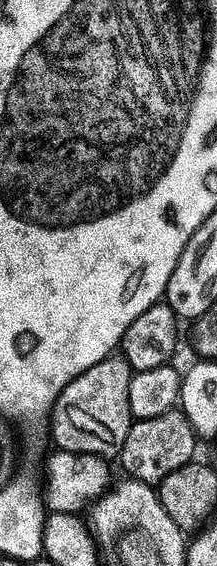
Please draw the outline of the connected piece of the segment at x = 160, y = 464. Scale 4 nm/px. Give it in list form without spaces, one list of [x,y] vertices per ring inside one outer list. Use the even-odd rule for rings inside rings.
[[[175,409],[152,420],[137,420],[128,433],[128,441],[124,441],[120,464],[129,478],[157,488],[164,477],[170,477],[176,473],[176,469],[184,469],[189,463],[195,462],[197,455],[194,454],[197,453],[198,446],[200,440],[197,433],[181,410]]]

